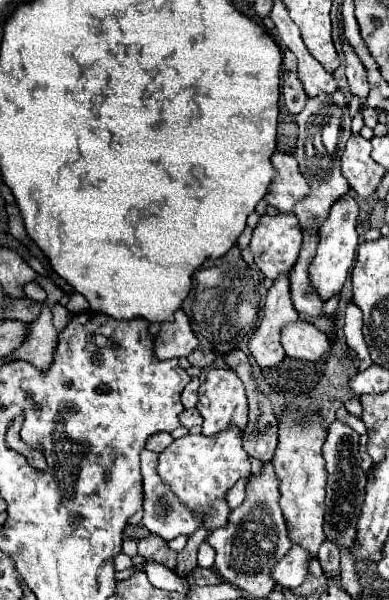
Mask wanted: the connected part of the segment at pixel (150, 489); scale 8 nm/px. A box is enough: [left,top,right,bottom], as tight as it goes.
[141,449,203,541]

